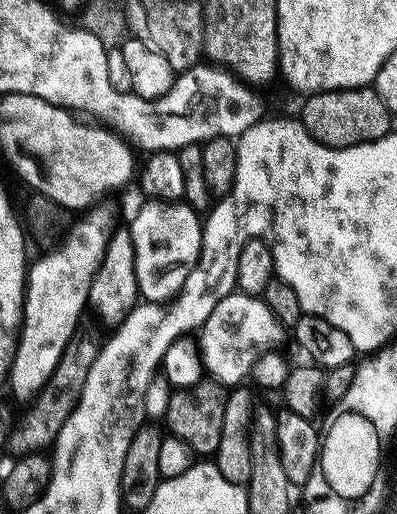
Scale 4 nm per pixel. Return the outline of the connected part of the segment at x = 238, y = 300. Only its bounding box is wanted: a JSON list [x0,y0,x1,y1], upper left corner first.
[196,291,284,386]

